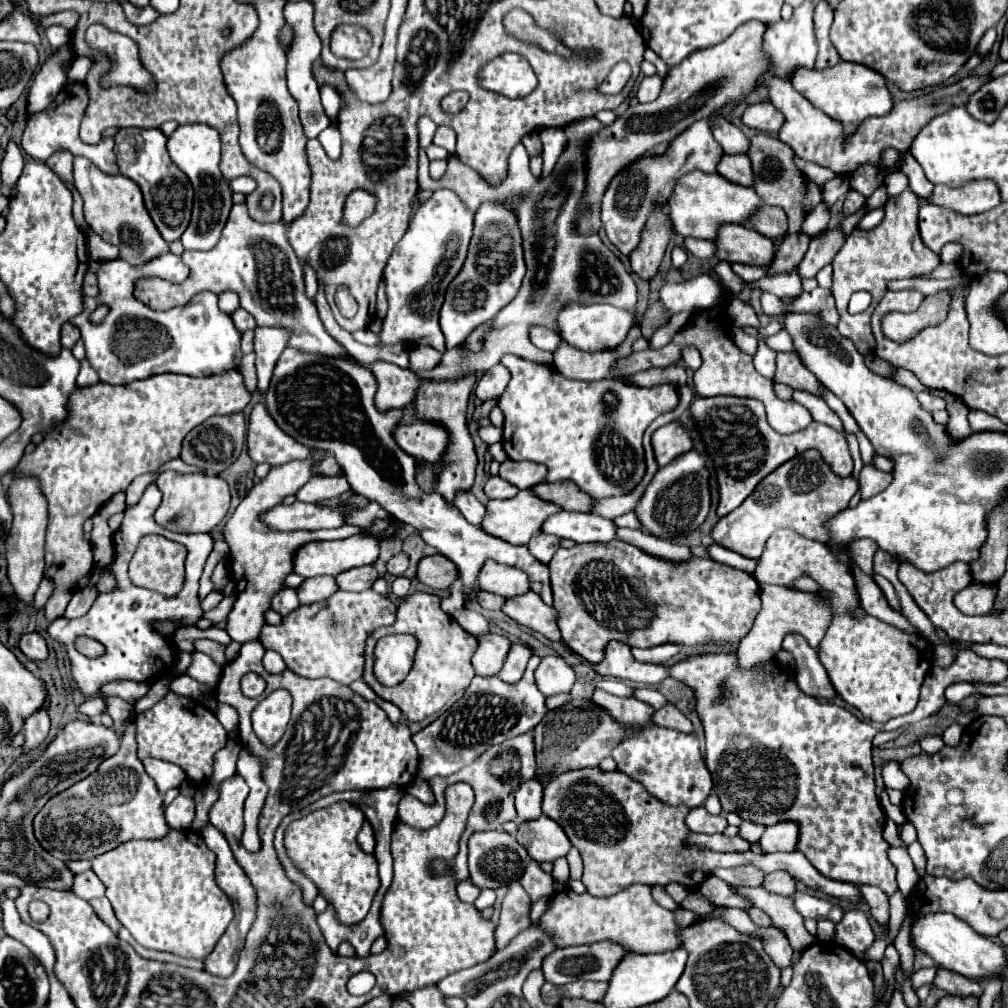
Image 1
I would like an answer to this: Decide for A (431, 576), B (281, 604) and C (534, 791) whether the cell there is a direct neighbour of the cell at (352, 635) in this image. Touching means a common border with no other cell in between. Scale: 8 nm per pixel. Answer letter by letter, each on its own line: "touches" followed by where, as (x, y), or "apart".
A: apart
B: touches (291, 611)
C: apart

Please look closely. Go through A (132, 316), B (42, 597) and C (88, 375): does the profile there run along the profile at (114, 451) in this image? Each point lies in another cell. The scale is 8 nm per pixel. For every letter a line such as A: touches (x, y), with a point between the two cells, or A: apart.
A: touches (169, 372)
B: touches (53, 590)
C: touches (88, 386)

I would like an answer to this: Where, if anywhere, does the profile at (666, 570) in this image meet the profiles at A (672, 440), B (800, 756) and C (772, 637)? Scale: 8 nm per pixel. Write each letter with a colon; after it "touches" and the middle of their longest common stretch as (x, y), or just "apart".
A: apart
B: touches (606, 646)
C: touches (756, 614)

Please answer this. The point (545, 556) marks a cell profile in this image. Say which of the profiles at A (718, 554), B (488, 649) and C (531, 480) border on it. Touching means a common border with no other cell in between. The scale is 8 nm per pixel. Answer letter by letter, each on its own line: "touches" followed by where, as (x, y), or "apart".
A: apart
B: apart
C: apart

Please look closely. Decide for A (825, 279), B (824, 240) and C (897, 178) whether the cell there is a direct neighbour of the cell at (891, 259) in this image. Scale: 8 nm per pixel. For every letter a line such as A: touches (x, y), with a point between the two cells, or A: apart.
A: touches (832, 275)
B: touches (838, 250)
C: touches (898, 194)

